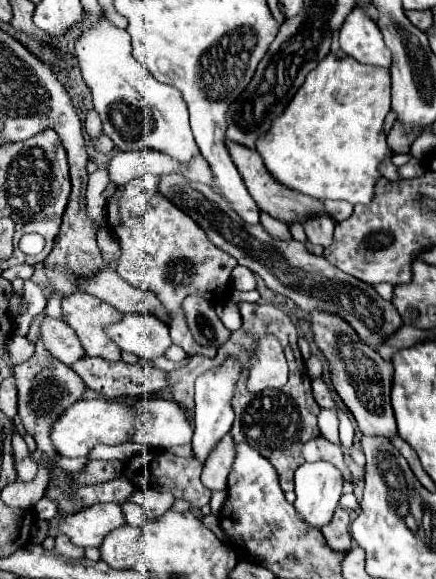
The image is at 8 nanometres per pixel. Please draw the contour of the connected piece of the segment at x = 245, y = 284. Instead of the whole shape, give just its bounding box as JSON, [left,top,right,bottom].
[233,267,255,291]

